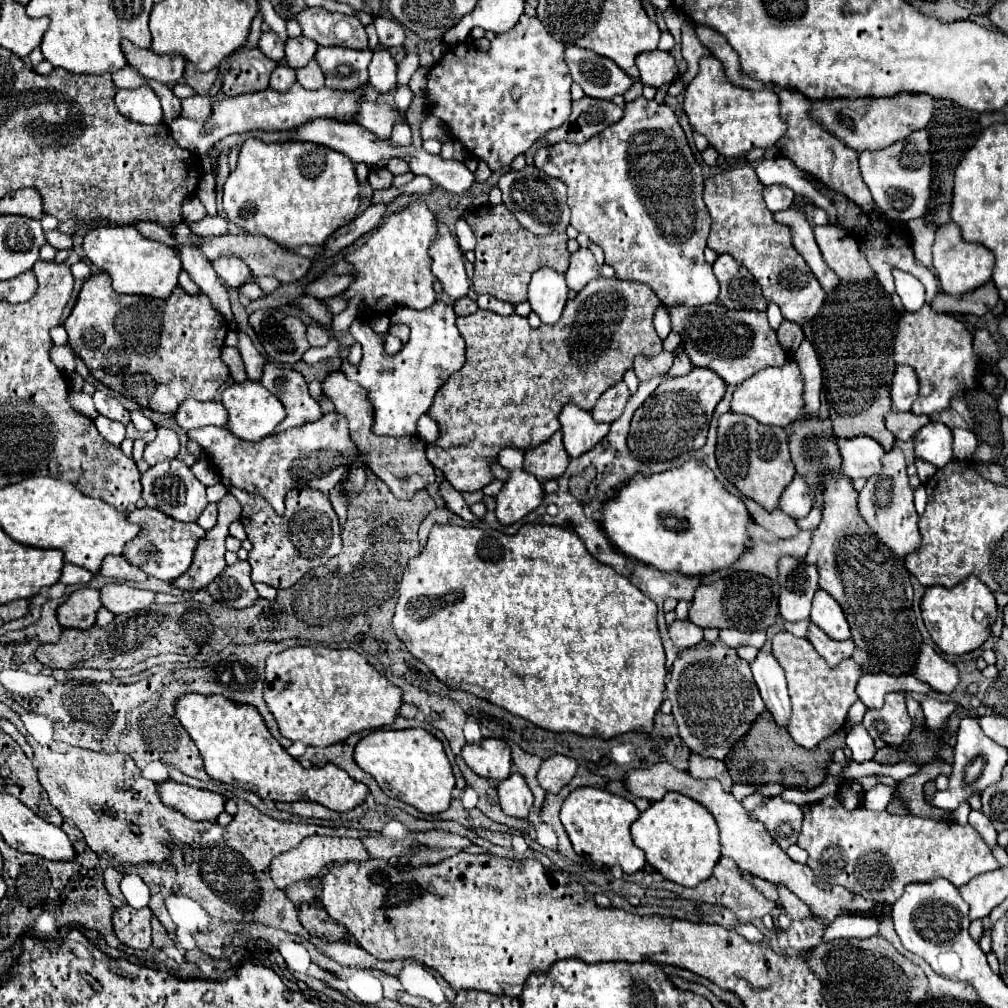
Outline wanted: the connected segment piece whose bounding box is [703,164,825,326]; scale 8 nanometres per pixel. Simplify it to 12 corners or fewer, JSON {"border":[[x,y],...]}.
{"border":[[747,164],[705,178],[707,246],[803,326],[825,290]]}

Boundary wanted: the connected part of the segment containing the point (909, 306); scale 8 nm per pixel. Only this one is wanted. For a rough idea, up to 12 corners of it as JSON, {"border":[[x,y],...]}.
{"border":[[895,270],[897,294],[903,308],[917,312],[925,304],[923,284]]}

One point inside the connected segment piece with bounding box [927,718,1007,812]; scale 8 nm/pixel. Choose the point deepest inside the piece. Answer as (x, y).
(978, 762)

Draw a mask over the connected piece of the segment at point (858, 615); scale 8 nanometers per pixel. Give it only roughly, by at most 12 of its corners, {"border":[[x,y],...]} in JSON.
{"border":[[823,474],[805,556],[885,674],[921,648],[903,560]]}

